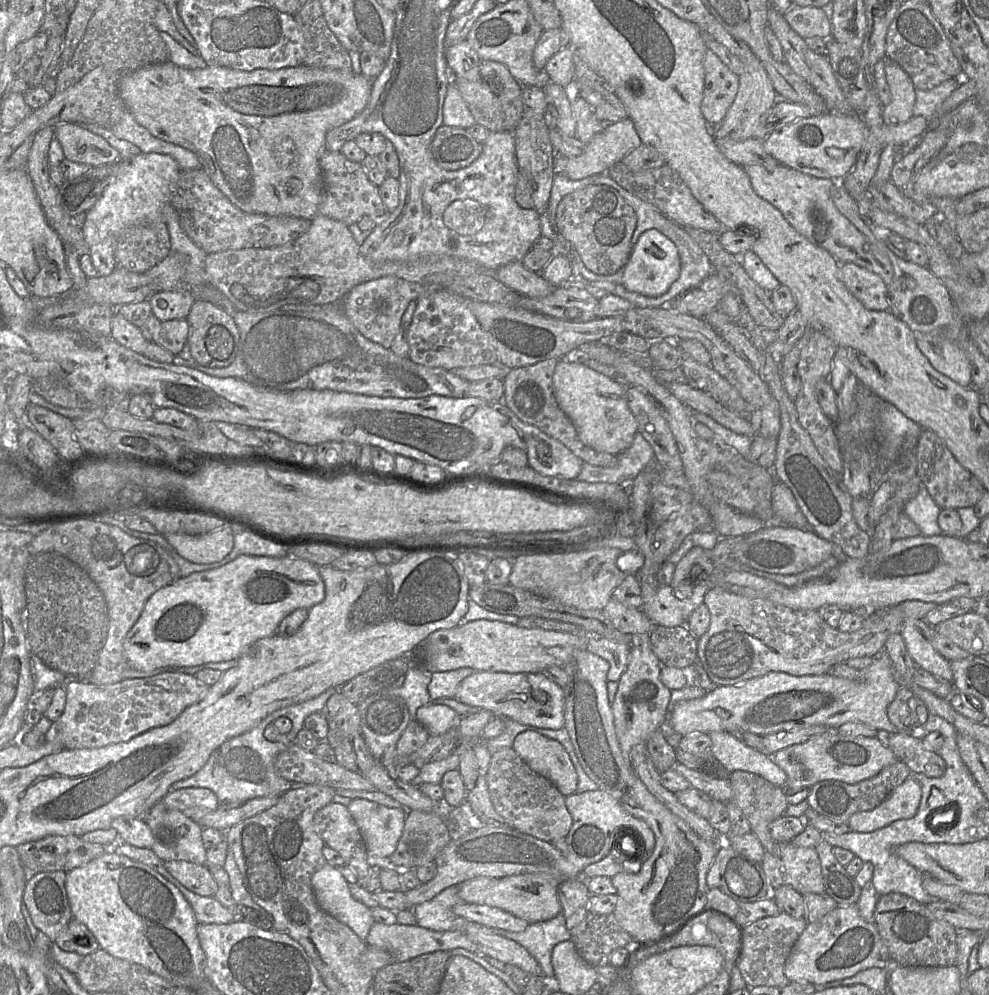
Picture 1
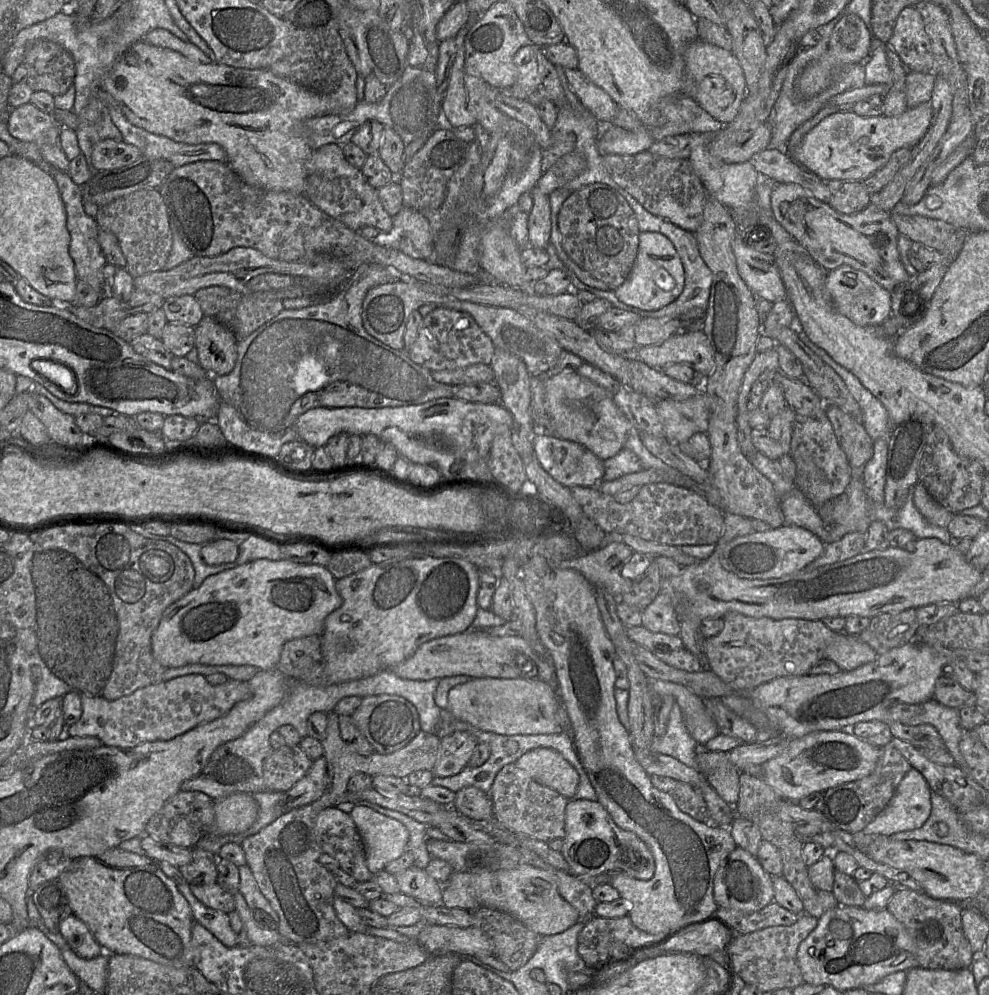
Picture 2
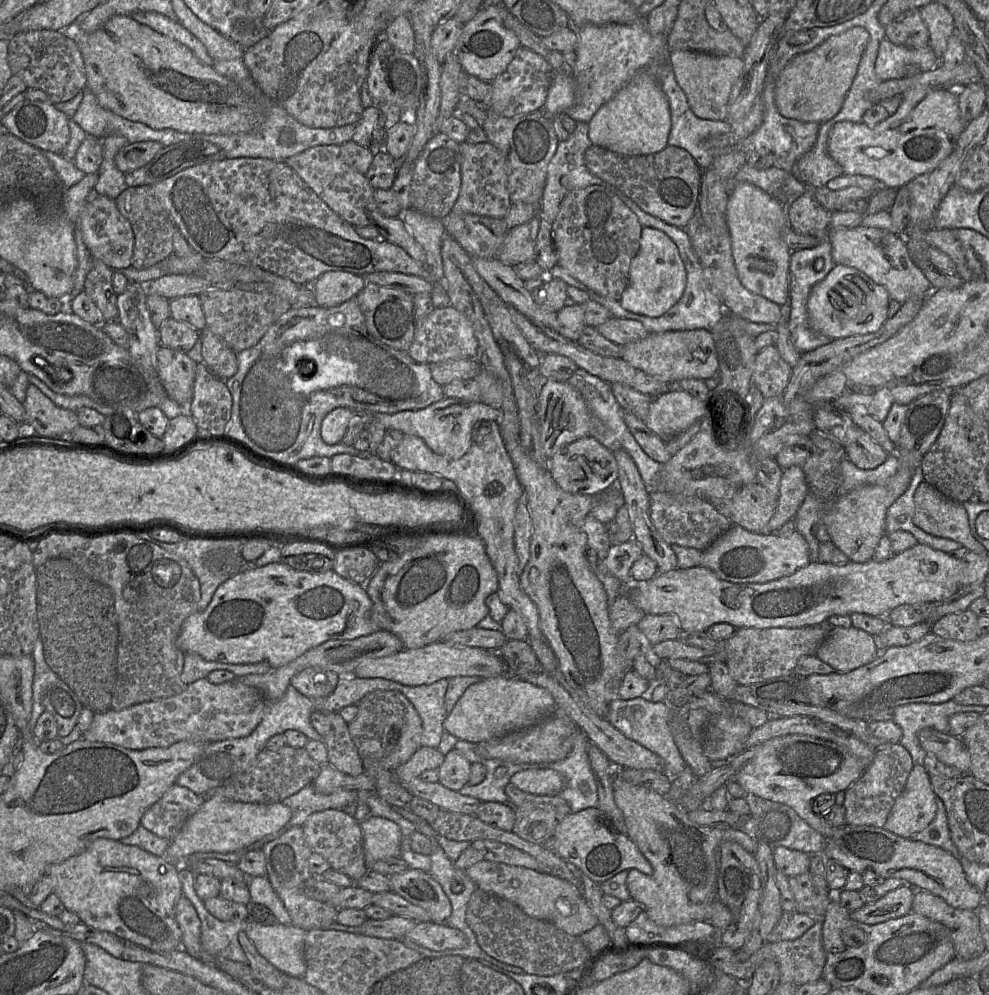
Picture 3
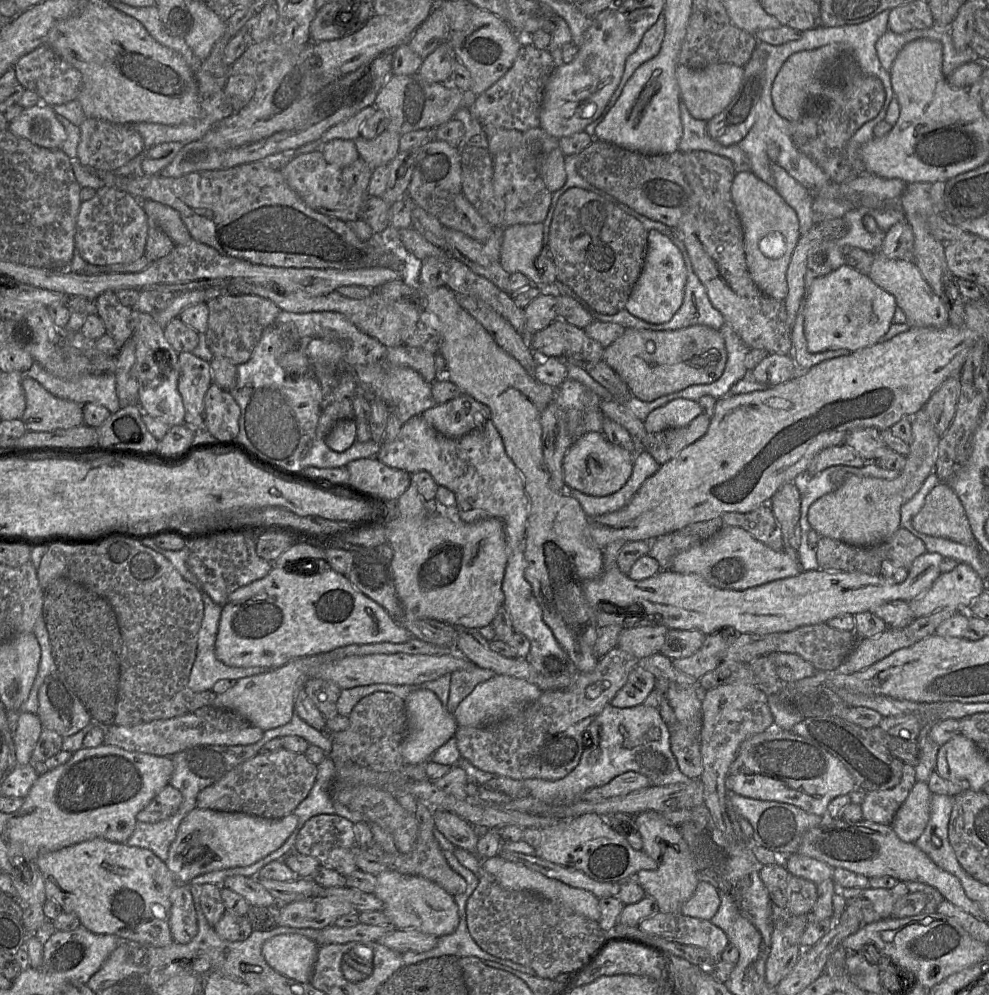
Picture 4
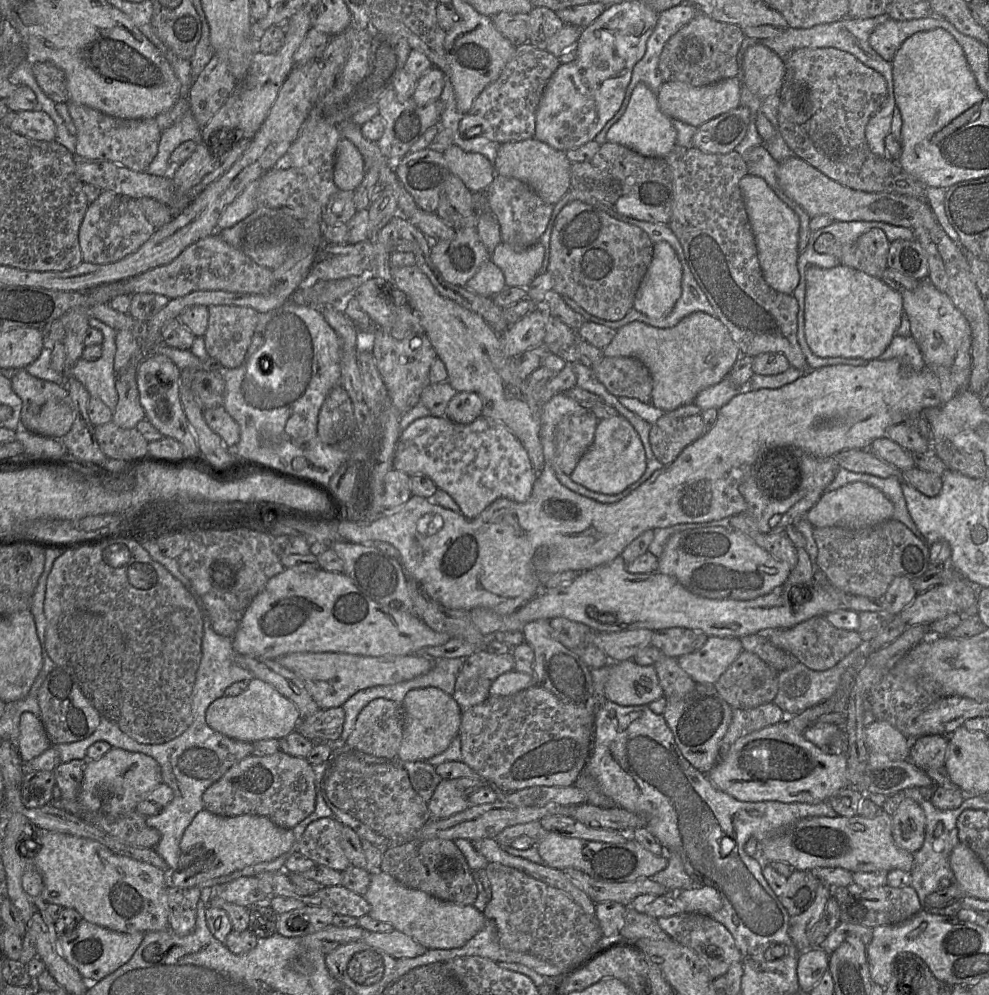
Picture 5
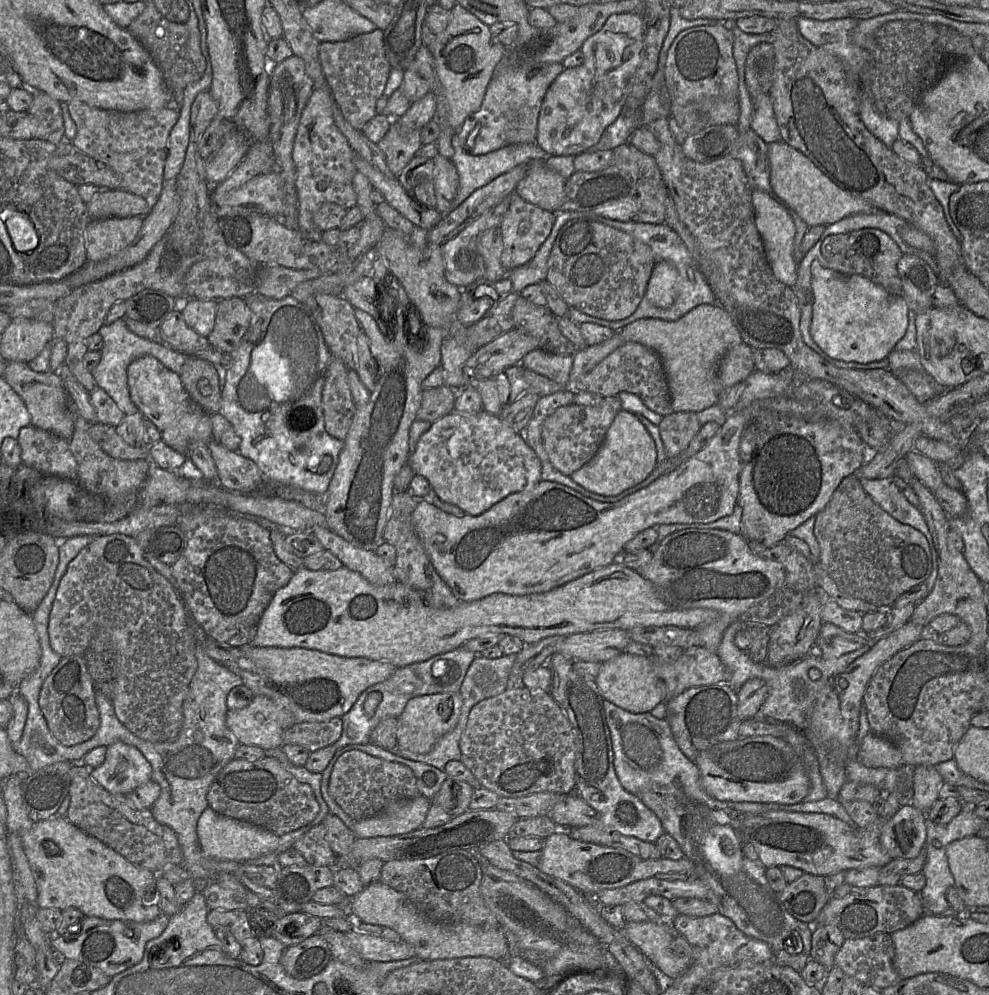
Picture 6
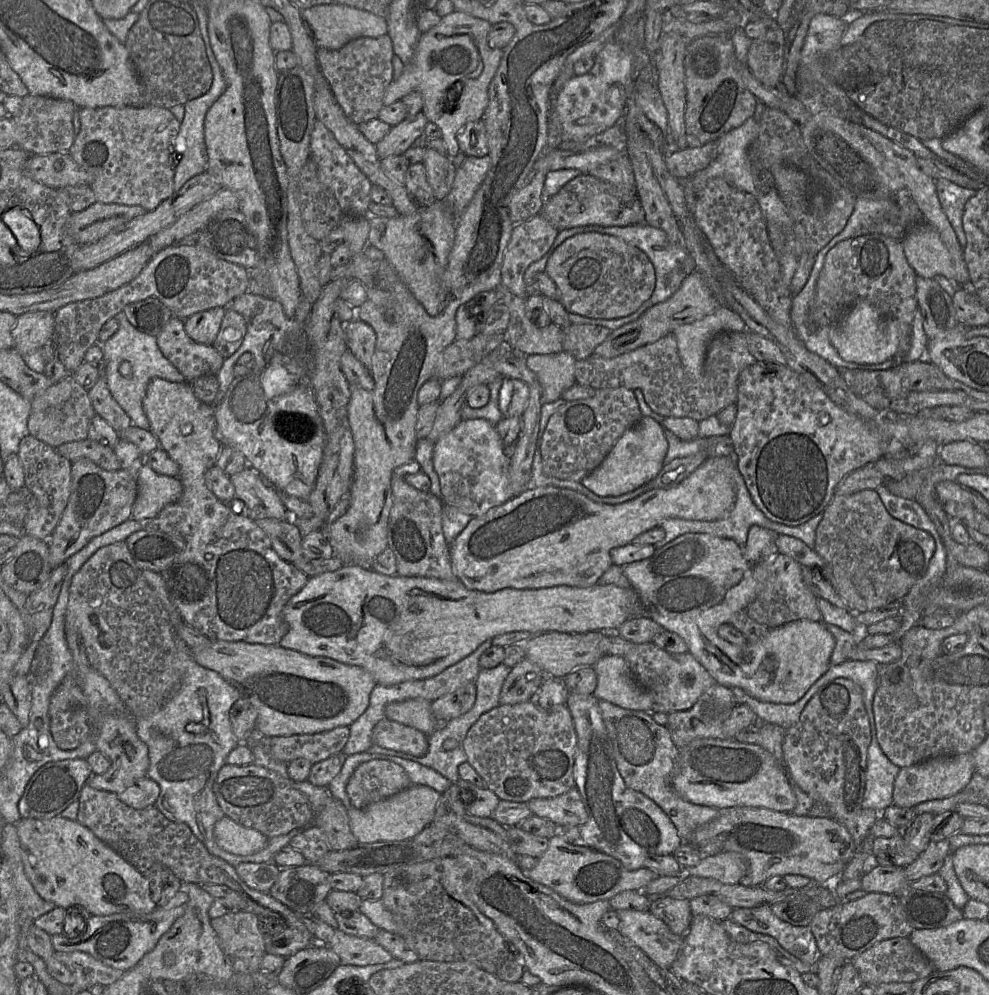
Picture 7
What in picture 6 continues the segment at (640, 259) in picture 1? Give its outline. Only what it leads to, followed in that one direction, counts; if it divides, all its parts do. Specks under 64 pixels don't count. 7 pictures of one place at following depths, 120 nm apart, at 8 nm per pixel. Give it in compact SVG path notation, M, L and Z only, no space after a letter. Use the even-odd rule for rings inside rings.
M656 261L644 297L658 308L670 307L676 298L678 272L668 261Z

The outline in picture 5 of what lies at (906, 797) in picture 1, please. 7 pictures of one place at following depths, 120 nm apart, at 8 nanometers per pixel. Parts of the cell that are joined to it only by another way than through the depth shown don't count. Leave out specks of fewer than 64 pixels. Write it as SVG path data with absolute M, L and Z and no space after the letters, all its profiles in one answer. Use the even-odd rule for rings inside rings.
M905 798L892 816L892 836L900 848L914 854L924 843L926 815L913 799Z

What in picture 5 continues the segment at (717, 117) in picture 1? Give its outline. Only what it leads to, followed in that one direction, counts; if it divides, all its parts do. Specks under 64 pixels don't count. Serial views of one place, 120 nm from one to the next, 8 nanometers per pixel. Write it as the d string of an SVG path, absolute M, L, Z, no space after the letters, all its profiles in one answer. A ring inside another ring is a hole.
M737 76L699 87L680 81L663 81L657 100L661 111L667 117L681 120L698 128L707 121L741 105L740 91L741 83Z

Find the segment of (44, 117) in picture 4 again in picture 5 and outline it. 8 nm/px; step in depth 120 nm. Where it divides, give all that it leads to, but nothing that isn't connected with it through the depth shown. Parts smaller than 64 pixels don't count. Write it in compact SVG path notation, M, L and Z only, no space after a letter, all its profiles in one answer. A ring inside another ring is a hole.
M40 109L20 111L9 128L22 136L39 141L54 141L56 125L50 116Z

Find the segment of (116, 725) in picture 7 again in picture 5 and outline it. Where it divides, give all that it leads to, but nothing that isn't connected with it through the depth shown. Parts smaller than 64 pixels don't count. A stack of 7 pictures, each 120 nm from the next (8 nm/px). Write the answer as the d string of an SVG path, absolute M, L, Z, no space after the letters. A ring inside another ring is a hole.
M111 747L101 758L85 761L77 800L87 812L114 818L135 810L145 795L162 782L161 768L155 759L139 752Z

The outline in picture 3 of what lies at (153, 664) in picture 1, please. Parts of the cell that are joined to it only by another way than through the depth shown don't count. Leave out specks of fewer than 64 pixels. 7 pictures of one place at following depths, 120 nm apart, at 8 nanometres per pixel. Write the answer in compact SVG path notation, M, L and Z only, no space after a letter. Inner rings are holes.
M271 563L262 567L249 568L223 582L215 591L210 603L202 611L196 611L183 622L176 640L177 647L186 653L195 653L203 659L225 664L257 664L267 663L271 669L280 668L297 659L310 649L329 640L352 640L362 636L368 636L379 631L378 627L370 620L372 601L369 598L364 585L351 583L340 577L332 570L323 573L298 571L284 563Z

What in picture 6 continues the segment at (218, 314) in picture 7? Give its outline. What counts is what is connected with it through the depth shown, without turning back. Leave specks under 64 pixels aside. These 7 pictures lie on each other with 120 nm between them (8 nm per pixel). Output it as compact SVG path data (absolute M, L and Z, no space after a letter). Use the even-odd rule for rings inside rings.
M187 299L180 304L180 311L187 326L208 338L215 325L218 302Z

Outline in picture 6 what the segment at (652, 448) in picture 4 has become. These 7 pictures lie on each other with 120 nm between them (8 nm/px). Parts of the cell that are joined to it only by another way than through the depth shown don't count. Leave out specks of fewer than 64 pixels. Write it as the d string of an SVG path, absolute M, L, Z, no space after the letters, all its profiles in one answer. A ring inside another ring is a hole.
M673 412L658 425L667 458L683 453L699 432L701 425L694 412Z

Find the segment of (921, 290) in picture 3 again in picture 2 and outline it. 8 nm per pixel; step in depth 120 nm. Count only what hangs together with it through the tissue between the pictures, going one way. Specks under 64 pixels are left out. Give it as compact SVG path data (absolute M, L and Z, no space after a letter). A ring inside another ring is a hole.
M786 182L775 183L771 208L776 220L826 270L850 265L867 273L890 292L897 285L911 280L912 276L900 257L897 245L900 232L890 211L869 203L858 213L841 213L815 198L802 186Z

